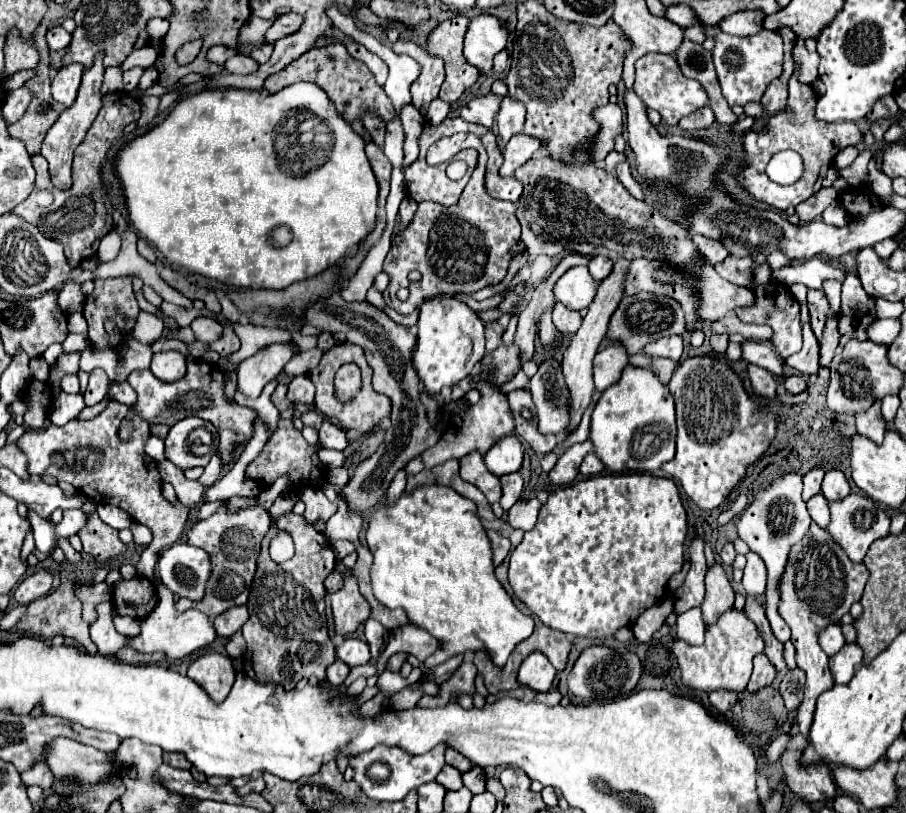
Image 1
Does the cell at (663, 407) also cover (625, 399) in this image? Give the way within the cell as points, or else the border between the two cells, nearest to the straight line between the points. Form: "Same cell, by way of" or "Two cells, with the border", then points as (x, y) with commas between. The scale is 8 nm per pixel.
Same cell, by way of (644, 396)

